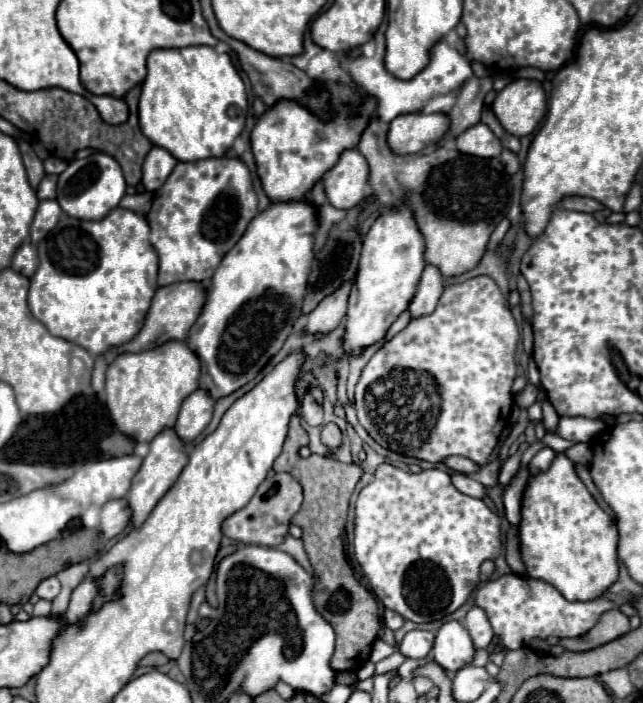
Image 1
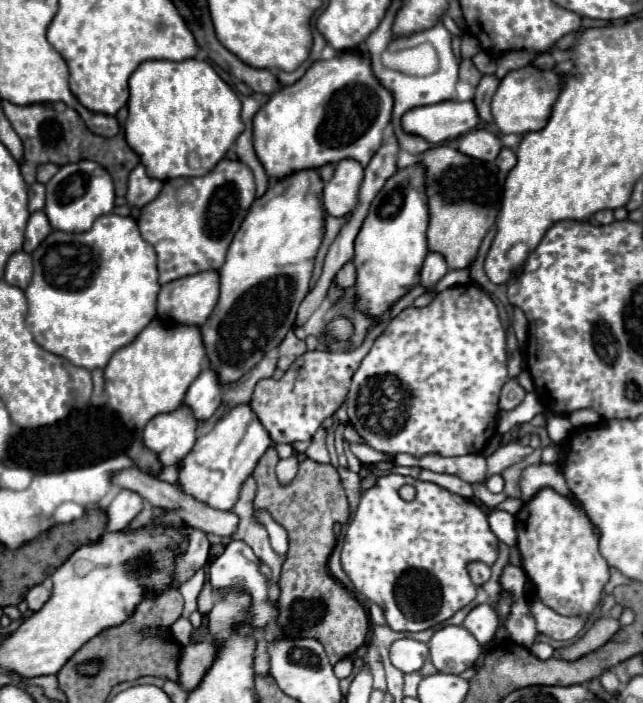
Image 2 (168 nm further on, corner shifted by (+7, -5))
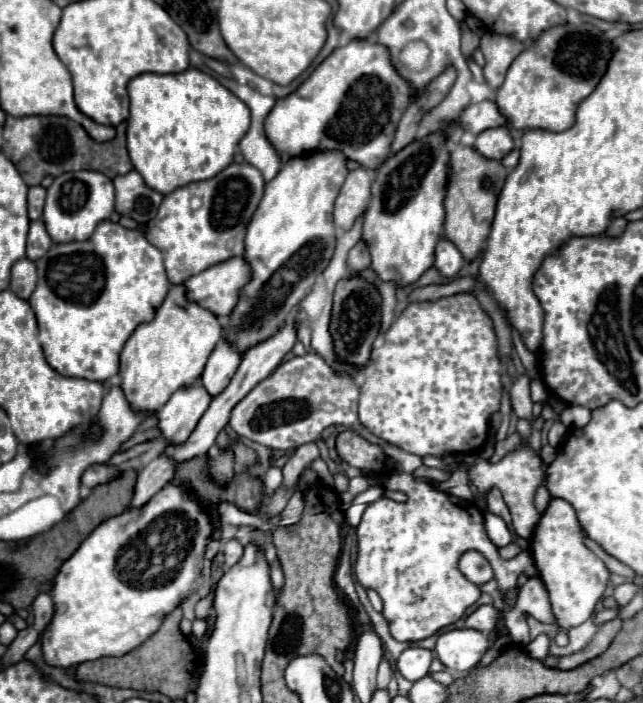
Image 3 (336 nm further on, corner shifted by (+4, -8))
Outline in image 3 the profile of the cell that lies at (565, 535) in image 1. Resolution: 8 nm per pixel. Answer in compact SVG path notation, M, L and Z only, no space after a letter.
M553 498L549 502L549 508L541 516L531 536L529 550L539 570L539 578L543 580L549 592L557 624L561 628L569 628L569 626L579 626L587 618L591 618L595 612L595 604L603 598L603 592L607 588L609 570L603 564L603 560L597 558L585 546L577 514L569 502L559 498Z

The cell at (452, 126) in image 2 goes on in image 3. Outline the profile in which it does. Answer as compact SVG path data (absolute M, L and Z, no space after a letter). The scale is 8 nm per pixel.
M485 100L485 102L479 102L479 104L467 106L465 112L461 114L459 124L465 130L471 130L471 132L479 134L479 132L483 132L487 128L507 124L507 118L499 112L499 106L493 100Z

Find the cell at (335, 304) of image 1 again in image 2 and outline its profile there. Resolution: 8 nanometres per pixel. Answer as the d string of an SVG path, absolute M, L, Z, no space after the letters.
M350 261L350 263L346 263L338 273L336 273L336 279L334 279L334 283L336 283L336 287L338 289L350 289L352 285L354 285L354 281L356 281L356 267L354 267L354 263Z

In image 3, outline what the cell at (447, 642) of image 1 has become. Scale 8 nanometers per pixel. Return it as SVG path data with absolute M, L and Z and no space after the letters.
M459 628L439 636L435 654L449 670L469 672L473 666L479 664L487 648L489 648L489 640L483 632Z

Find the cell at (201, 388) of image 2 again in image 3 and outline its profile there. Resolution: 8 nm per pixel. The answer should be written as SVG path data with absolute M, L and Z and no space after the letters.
M221 340L215 350L211 352L207 366L201 374L201 382L207 388L207 392L211 396L217 396L233 378L233 374L239 368L241 362L241 352L235 350L235 346L231 346L231 342Z

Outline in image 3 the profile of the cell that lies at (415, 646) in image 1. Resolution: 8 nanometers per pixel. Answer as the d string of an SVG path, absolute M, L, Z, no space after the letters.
M407 648L397 660L397 670L401 672L403 678L415 682L429 674L431 660L433 660L433 652L423 648Z

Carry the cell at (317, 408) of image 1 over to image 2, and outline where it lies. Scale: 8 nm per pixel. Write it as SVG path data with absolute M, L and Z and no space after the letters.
M370 341L354 351L306 351L282 379L262 379L250 399L250 405L272 441L296 443L310 441L326 417L334 415L346 399L350 379L368 353Z

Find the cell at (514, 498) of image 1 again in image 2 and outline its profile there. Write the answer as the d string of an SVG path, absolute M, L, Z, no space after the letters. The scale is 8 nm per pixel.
M494 509L488 517L490 521L490 527L494 531L494 535L504 541L506 545L516 545L516 531L514 531L514 515L510 515L508 511L500 511L500 509Z

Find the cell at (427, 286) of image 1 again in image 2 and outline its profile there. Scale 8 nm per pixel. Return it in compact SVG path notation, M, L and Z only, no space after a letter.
M428 253L424 265L422 265L422 273L420 273L420 285L426 291L434 291L436 283L448 273L448 267L442 259L442 255L438 253Z

